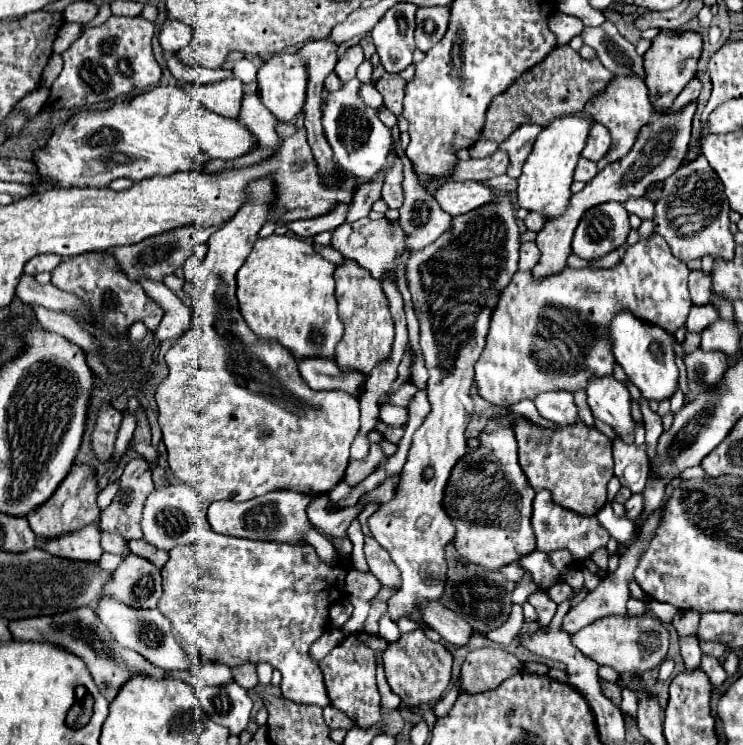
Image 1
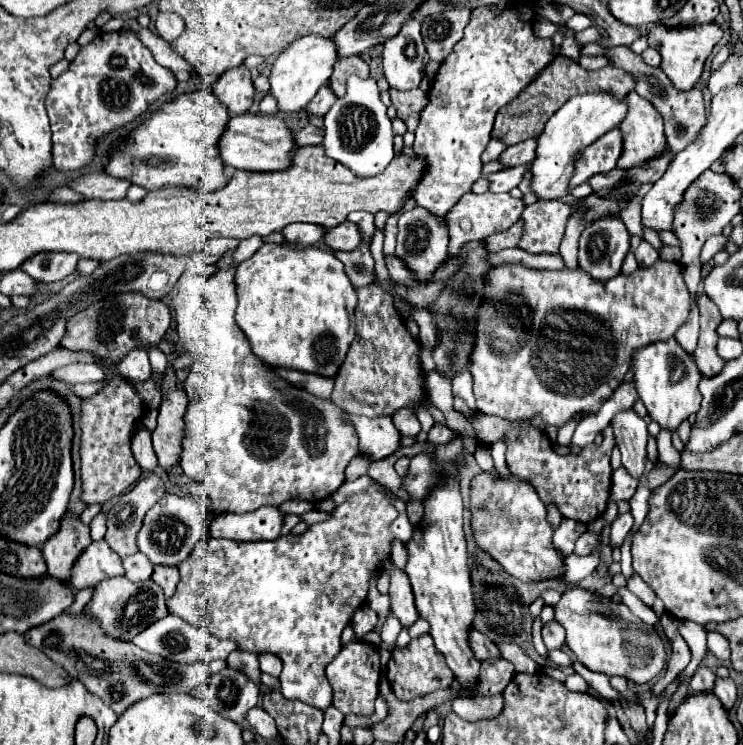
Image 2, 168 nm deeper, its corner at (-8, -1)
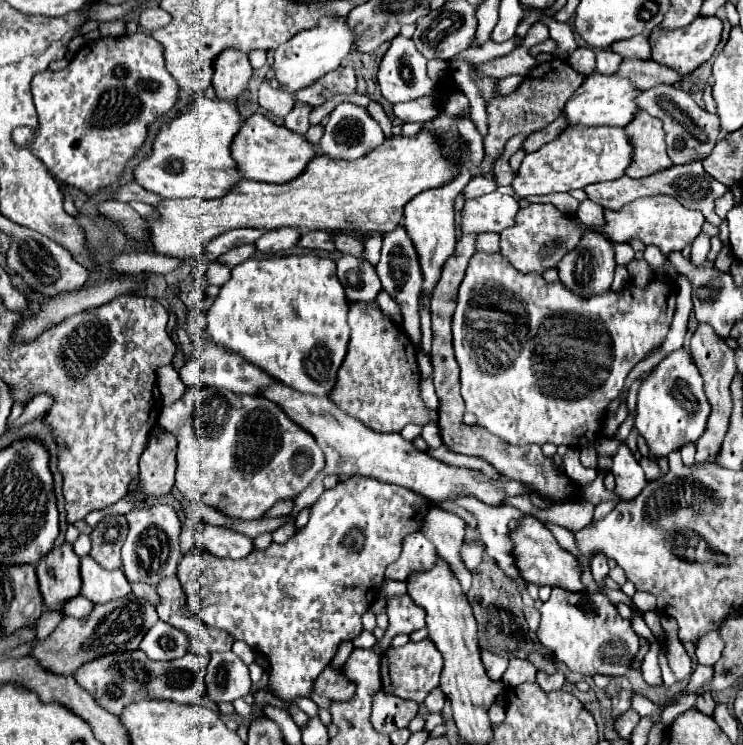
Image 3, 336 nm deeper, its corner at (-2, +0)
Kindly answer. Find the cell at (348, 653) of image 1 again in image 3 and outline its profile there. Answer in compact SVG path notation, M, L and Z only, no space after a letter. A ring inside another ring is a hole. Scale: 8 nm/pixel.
M326 668L318 678L314 680L314 692L310 694L310 700L316 702L320 708L330 708L332 700L350 700L356 692L356 686L334 668Z

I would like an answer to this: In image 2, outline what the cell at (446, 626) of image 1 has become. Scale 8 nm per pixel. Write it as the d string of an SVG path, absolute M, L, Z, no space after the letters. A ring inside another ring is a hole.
M470 629L468 645L470 645L470 649L472 649L472 653L474 653L474 657L476 657L478 661L500 657L498 647L496 647L484 633L480 633L478 629Z

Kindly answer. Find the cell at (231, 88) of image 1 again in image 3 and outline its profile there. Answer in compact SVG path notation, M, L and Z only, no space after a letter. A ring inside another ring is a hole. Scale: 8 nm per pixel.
M222 50L214 62L212 86L222 100L236 100L248 86L252 66L248 56L240 50Z

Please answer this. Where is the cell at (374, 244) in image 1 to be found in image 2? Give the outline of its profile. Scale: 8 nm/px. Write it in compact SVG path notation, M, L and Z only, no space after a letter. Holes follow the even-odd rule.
M344 221L344 223L328 229L324 235L324 241L332 251L354 251L356 247L362 245L364 237L356 223Z

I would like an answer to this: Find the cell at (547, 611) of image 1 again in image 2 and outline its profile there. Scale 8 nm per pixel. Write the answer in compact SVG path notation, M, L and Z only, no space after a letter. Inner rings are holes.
M570 589L554 607L556 621L566 629L566 645L590 671L622 675L634 683L656 679L666 667L666 637L652 625L642 625L622 603L608 601L586 589Z

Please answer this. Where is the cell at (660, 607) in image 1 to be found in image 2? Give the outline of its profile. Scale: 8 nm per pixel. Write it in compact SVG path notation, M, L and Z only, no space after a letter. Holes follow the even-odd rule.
M632 573L632 577L628 579L628 589L630 589L638 599L642 599L646 605L650 605L650 607L652 607L652 603L656 601L656 593L644 583L644 579L640 579L640 575L634 575L634 573Z

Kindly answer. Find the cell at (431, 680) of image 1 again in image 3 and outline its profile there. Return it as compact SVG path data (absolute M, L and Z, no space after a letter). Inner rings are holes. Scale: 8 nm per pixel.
M430 640L408 642L402 648L388 648L382 654L382 688L386 694L394 694L416 704L422 704L424 698L440 684L442 672L442 654Z

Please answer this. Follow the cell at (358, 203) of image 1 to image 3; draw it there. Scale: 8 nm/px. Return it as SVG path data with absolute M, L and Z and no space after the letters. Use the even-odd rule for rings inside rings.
M342 256L338 262L338 280L344 286L348 302L374 302L380 292L376 270L354 256Z

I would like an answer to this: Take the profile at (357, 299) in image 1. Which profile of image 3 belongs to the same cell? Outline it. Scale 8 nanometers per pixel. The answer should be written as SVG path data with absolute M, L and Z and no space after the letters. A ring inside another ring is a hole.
M376 304L350 306L350 346L346 360L338 372L338 382L330 392L330 400L378 432L400 432L406 424L436 424L438 412L426 410L420 398L420 372L416 364L416 348L402 328L386 318Z

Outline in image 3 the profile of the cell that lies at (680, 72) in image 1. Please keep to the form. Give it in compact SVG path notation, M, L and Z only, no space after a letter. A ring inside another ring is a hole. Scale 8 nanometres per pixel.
M698 16L690 26L678 28L678 30L654 30L650 34L650 46L652 46L652 60L664 66L670 66L678 70L682 76L688 76L692 70L696 70L700 64L708 62L720 42L722 36L722 20L718 16Z

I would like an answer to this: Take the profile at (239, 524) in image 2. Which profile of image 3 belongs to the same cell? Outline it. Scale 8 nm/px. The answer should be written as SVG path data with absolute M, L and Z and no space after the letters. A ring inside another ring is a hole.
M204 526L200 532L204 546L198 546L200 550L216 556L216 558L246 558L252 550L252 540L246 536L240 536L236 532L230 532L226 528L218 526Z

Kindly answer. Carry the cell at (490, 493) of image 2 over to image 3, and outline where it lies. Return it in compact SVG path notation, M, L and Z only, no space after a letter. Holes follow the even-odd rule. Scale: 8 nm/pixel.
M524 516L518 522L518 530L512 532L510 538L514 542L514 558L516 558L520 576L526 582L532 582L536 586L552 586L552 588L558 586L568 592L586 592L586 586L580 580L582 566L580 566L578 558L572 552L564 550L556 542L552 532L544 528L544 524L540 520L536 520L534 516Z

